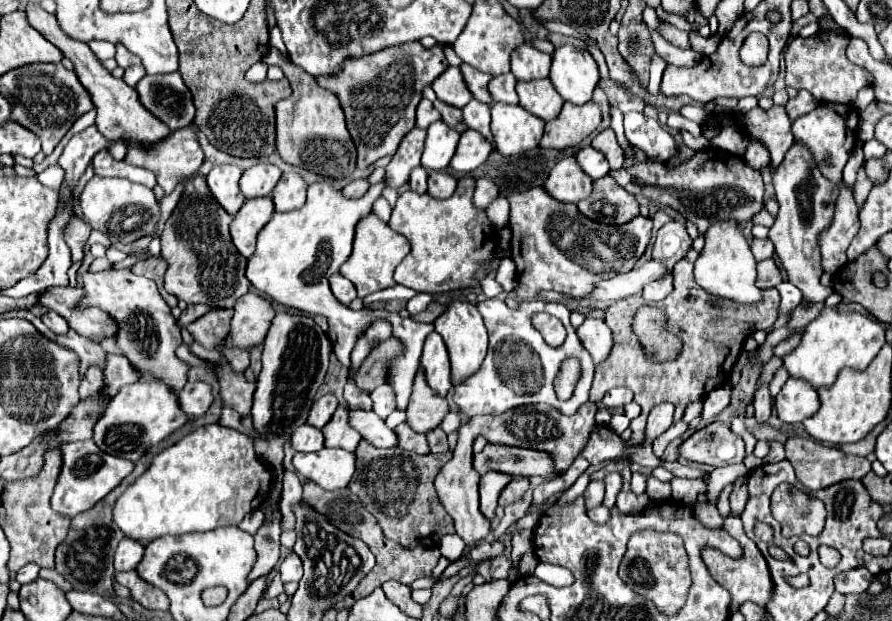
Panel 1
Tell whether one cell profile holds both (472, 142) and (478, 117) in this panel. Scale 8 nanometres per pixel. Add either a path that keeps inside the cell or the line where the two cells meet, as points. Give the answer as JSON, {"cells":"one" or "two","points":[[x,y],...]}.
{"cells":"two","points":[[469,128],[473,129],[474,131],[477,131],[478,133],[481,133],[489,141],[489,146],[492,146],[492,153]]}

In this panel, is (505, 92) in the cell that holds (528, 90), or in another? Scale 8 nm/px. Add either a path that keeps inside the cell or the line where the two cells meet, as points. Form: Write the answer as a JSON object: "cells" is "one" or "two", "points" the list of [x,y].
{"cells":"two","points":[[517,82],[516,91],[519,95],[519,104]]}

